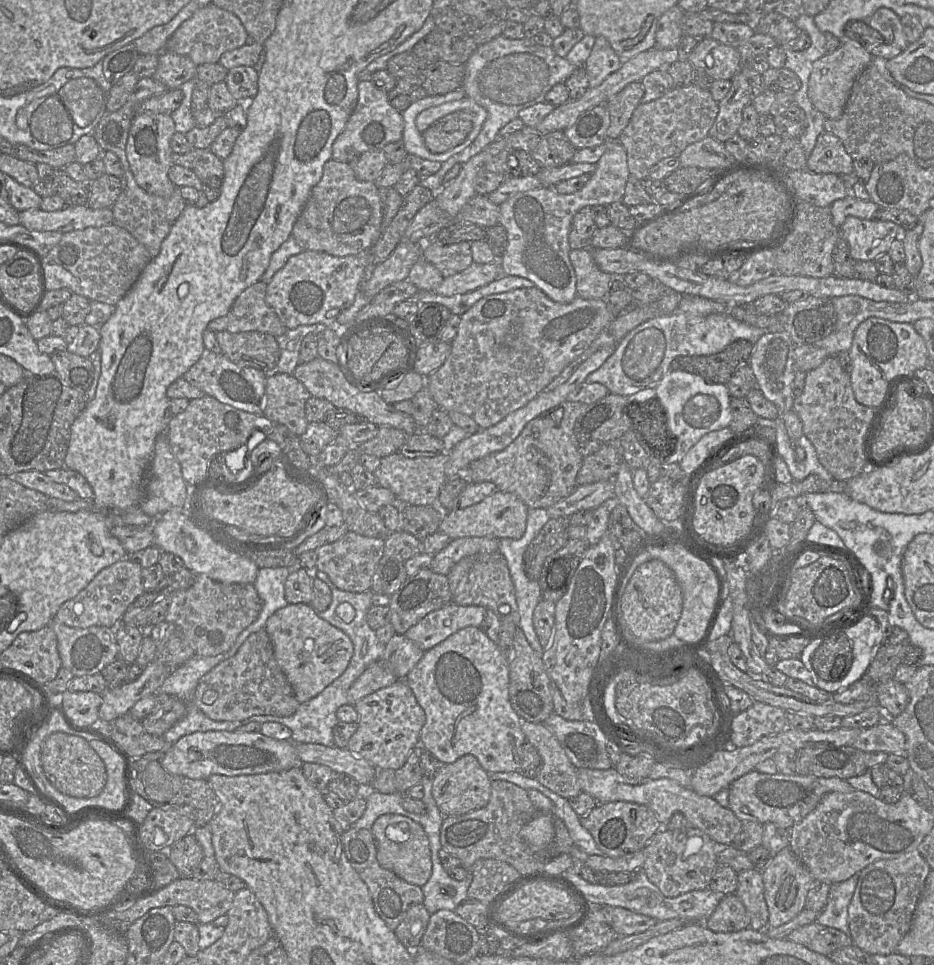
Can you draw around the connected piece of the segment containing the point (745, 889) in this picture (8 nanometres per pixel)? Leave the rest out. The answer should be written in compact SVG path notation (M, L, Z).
M746 869L737 873L738 885L735 894L744 904L749 916L749 927L766 930L768 927L768 906L764 897L762 870Z

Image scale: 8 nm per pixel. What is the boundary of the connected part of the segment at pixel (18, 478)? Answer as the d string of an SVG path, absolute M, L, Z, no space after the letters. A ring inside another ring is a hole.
M39 471L17 472L10 476L15 482L36 490L49 498L57 498L64 501L75 501L79 499L78 494L65 484L57 483Z

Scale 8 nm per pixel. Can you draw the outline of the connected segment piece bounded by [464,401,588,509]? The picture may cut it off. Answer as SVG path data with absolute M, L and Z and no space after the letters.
M564 401L540 414L529 421L517 438L505 449L471 462L464 475L469 482L480 483L488 481L494 483L497 490L516 495L528 508L547 509L569 496L577 487L576 476L581 467L583 457L578 450L579 442L574 434L574 425L587 405L582 402Z

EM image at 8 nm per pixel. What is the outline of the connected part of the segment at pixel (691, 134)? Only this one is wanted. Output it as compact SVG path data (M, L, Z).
M693 83L671 88L656 100L640 103L618 137L627 154L629 174L643 181L657 162L667 157L679 157L687 146L708 136L718 111L718 103L709 89L701 89Z

